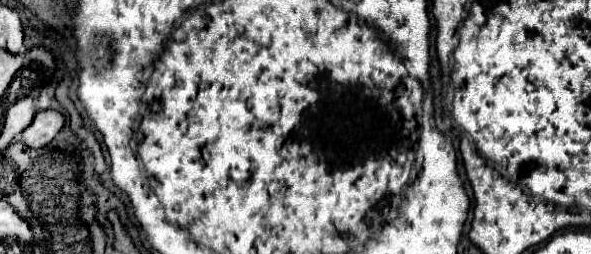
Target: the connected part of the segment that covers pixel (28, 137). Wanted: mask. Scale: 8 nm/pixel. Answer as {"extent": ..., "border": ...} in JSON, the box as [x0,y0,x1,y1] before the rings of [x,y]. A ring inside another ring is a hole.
{"extent":[21,109,65,147],"border":[[[53,109],[39,111],[35,115],[35,121],[23,131],[21,139],[29,147],[45,147],[55,139],[55,135],[63,129],[63,125],[65,125],[63,113],[53,111]]]}

